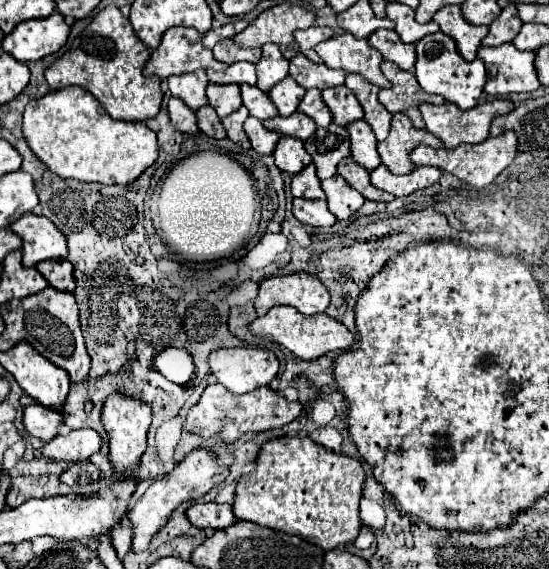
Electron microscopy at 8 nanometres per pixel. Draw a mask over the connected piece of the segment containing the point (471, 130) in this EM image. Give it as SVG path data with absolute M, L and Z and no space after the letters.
M492 99L486 101L482 105L476 105L474 109L468 109L462 113L462 109L458 109L454 103L444 103L440 107L430 105L430 103L422 103L420 111L426 123L426 129L436 135L438 139L442 139L446 149L454 149L462 143L482 143L484 139L488 139L488 131L490 131L490 123L494 117L498 115L506 115L514 109L514 103L510 99Z

